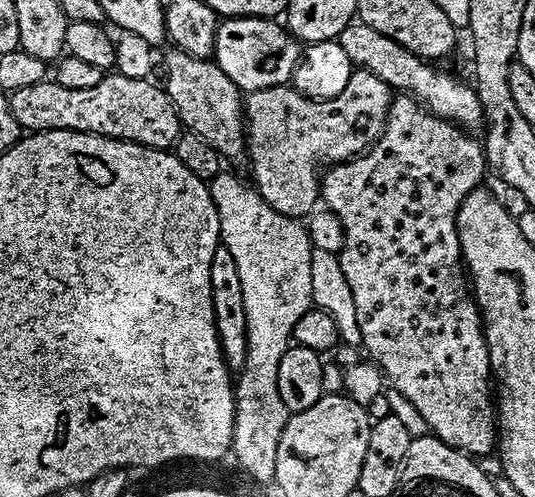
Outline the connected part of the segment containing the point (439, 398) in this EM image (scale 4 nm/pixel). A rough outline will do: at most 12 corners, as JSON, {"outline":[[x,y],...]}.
{"outline":[[412,95],[325,168],[361,346],[435,439],[496,447],[458,210],[488,175]]}

